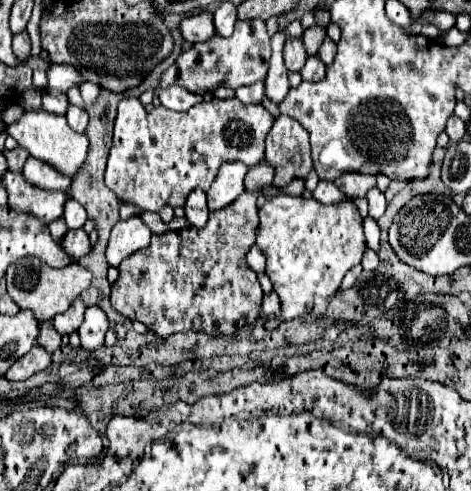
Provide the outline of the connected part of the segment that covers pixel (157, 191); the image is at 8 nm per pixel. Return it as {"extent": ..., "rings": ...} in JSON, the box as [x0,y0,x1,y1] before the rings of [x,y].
{"extent":[104,98,274,212],"rings":[[[124,98],[118,104],[118,116],[114,124],[114,140],[110,146],[104,180],[110,190],[118,196],[120,202],[130,202],[142,208],[142,212],[160,212],[166,204],[176,208],[184,206],[186,196],[194,188],[202,188],[204,192],[210,188],[216,178],[218,168],[224,162],[244,162],[246,166],[254,166],[264,158],[264,138],[272,126],[274,118],[262,104],[242,104],[236,98],[232,100],[210,100],[192,106],[188,112],[174,112],[164,106],[154,108],[150,114],[144,110],[138,98]]]}

